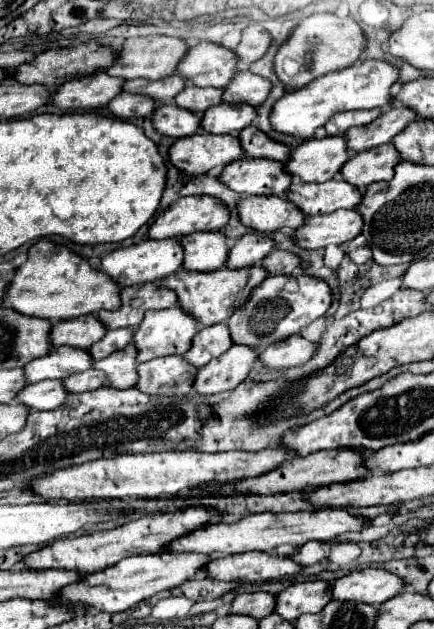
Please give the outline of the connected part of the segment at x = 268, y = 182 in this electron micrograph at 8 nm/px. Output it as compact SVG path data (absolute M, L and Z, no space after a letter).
M245 157L233 161L221 173L221 181L241 195L279 195L283 197L293 181L285 165L271 159Z

